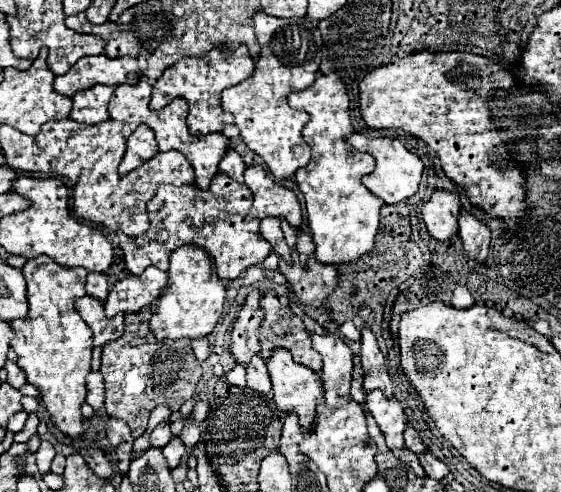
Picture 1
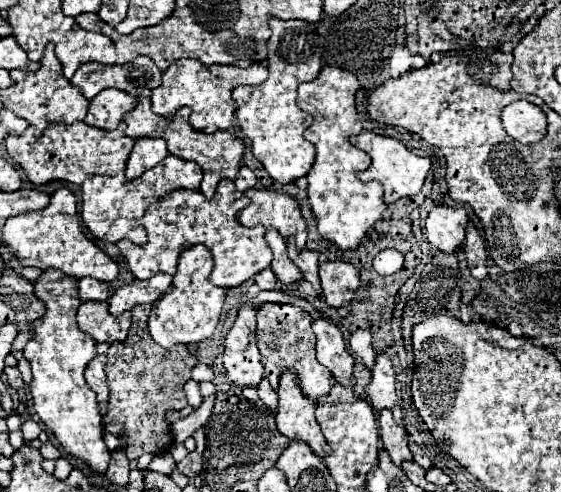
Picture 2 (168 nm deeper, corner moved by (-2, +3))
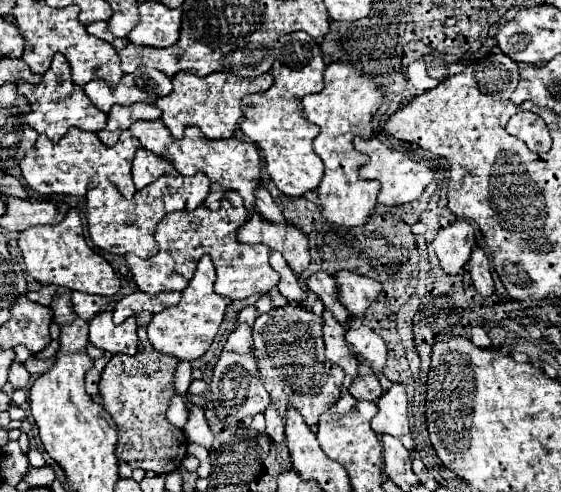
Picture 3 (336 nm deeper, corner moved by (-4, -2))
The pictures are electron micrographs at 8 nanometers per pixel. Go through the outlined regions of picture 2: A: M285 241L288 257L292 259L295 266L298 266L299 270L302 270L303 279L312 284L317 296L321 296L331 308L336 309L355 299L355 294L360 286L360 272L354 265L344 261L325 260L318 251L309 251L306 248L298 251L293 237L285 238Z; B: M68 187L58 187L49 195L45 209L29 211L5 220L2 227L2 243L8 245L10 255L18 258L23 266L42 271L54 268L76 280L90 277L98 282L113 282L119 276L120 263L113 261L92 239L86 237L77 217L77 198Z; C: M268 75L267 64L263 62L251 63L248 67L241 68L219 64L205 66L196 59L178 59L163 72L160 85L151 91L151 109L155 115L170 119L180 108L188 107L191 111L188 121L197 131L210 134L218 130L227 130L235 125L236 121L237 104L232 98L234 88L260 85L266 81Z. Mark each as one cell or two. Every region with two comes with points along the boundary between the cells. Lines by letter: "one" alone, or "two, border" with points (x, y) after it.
A: two, border (322, 258), (318, 263), (321, 295)
B: one
C: one

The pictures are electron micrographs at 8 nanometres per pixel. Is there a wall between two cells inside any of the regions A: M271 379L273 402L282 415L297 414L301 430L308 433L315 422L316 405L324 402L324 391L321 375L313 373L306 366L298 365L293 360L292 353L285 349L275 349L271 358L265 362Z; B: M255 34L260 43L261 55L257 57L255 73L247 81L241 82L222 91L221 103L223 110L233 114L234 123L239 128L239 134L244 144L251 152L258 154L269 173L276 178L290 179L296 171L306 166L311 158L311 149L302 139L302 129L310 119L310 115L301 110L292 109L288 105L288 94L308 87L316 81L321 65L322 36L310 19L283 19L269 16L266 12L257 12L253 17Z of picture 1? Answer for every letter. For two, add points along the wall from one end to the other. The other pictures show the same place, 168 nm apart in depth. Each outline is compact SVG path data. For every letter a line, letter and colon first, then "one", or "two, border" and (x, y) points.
A: one
B: one

